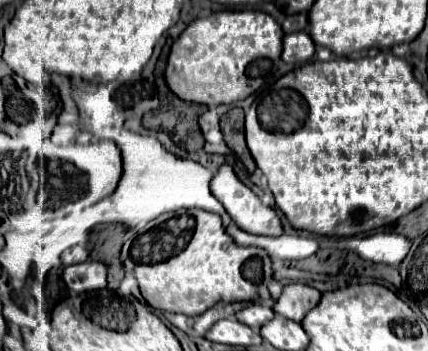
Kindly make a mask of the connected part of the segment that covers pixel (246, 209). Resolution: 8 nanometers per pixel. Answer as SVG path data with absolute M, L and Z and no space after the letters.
M229 164L219 166L209 188L241 230L265 236L277 236L283 232L275 210L263 206L261 200L235 176Z

